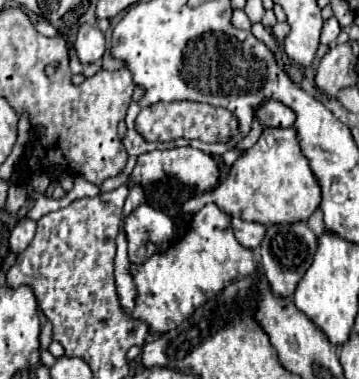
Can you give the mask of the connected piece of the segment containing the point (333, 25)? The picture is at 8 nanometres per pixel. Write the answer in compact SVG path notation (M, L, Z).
M335 18L325 20L323 32L321 32L321 44L333 44L339 32L341 32L341 26L339 26L339 22Z

